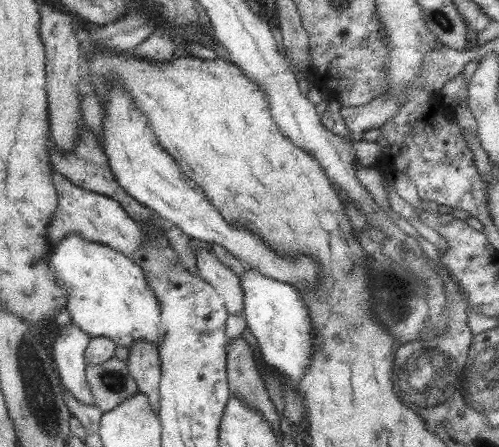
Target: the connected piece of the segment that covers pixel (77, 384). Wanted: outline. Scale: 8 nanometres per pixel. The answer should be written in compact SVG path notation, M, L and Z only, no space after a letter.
M71 323L60 327L51 345L60 383L77 402L85 405L94 403L85 379L86 363L83 356L90 338Z

